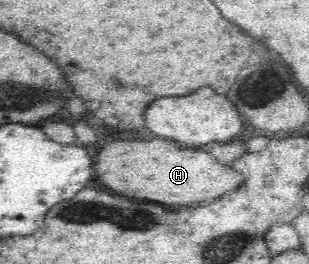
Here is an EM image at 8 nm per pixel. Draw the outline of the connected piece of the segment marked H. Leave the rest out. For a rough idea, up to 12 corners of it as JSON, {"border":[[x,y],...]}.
{"border":[[164,139],[106,143],[96,175],[120,195],[192,205],[245,175]]}

